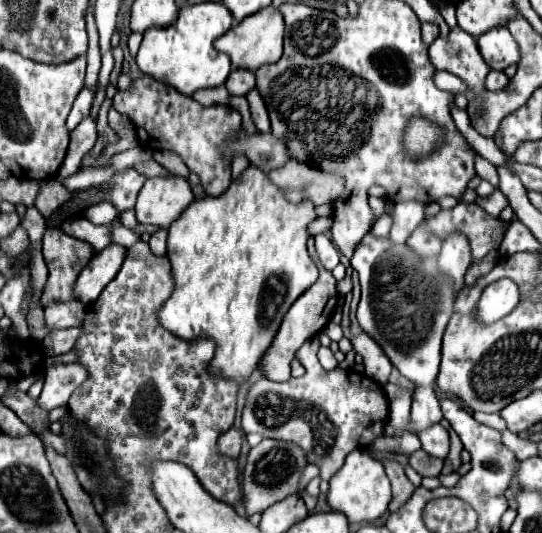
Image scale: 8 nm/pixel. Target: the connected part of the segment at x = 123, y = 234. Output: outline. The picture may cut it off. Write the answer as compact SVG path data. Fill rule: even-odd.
M114 225L112 227L112 233L110 233L110 241L112 243L118 243L122 247L130 247L134 245L136 241L140 241L138 235L134 235L130 229L126 229L124 225Z

